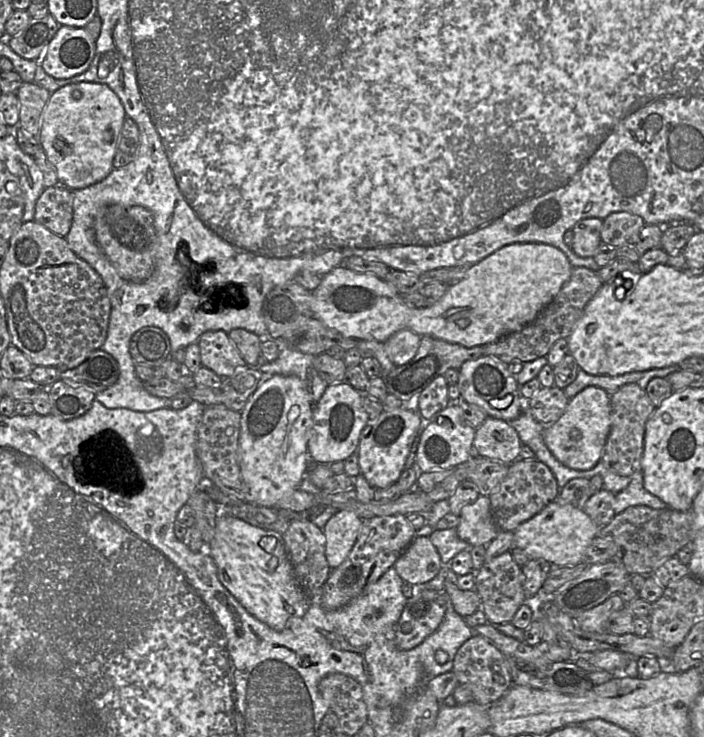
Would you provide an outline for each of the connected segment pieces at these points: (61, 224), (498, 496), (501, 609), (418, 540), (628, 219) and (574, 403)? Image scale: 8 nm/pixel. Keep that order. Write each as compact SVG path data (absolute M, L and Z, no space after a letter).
M61 183L46 187L36 202L33 220L65 237L73 220L73 191Z
M517 459L500 485L489 495L493 519L500 530L513 531L555 501L560 488L551 469L535 459Z
M511 551L485 561L476 572L475 590L481 599L481 609L490 624L511 622L519 607L527 600L524 592L525 576Z
M416 536L394 564L404 582L415 586L433 579L442 566L439 552L428 536Z
M626 211L614 212L603 219L601 243L615 247L635 246L645 225L645 221L636 214Z
M589 386L569 400L564 414L549 426L543 437L546 446L563 465L574 470L590 470L602 457L611 430L611 396L602 388Z

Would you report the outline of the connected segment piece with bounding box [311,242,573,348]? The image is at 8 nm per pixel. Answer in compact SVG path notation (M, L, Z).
M538 242L512 243L472 264L464 277L451 283L446 294L435 304L411 308L403 300L402 294L384 279L360 274L340 265L323 275L318 287L312 291L311 310L313 317L328 328L357 340L384 343L394 333L408 328L419 336L432 336L467 348L486 346L532 323L569 280L572 268L567 256L552 245Z

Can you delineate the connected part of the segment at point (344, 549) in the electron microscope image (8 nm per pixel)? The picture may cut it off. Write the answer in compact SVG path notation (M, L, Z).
M340 509L323 528L326 538L325 555L333 569L348 557L362 527L362 519L353 511Z

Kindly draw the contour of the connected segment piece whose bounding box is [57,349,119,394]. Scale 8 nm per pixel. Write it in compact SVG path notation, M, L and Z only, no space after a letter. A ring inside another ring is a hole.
M99 349L75 366L60 369L60 380L91 390L95 394L114 385L119 378L119 367L113 356Z

